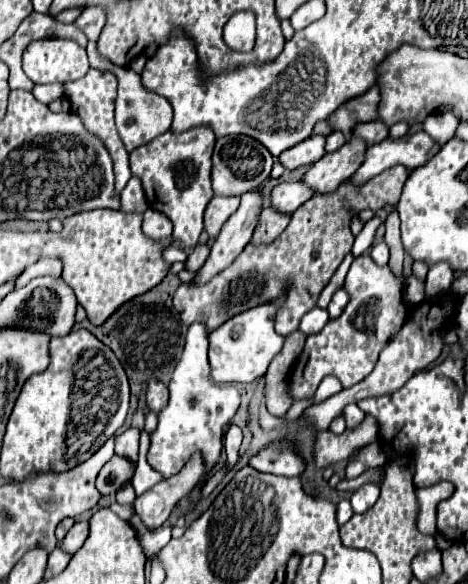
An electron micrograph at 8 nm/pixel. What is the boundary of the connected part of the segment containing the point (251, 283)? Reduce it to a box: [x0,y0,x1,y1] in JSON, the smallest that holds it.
[173,165,409,337]

